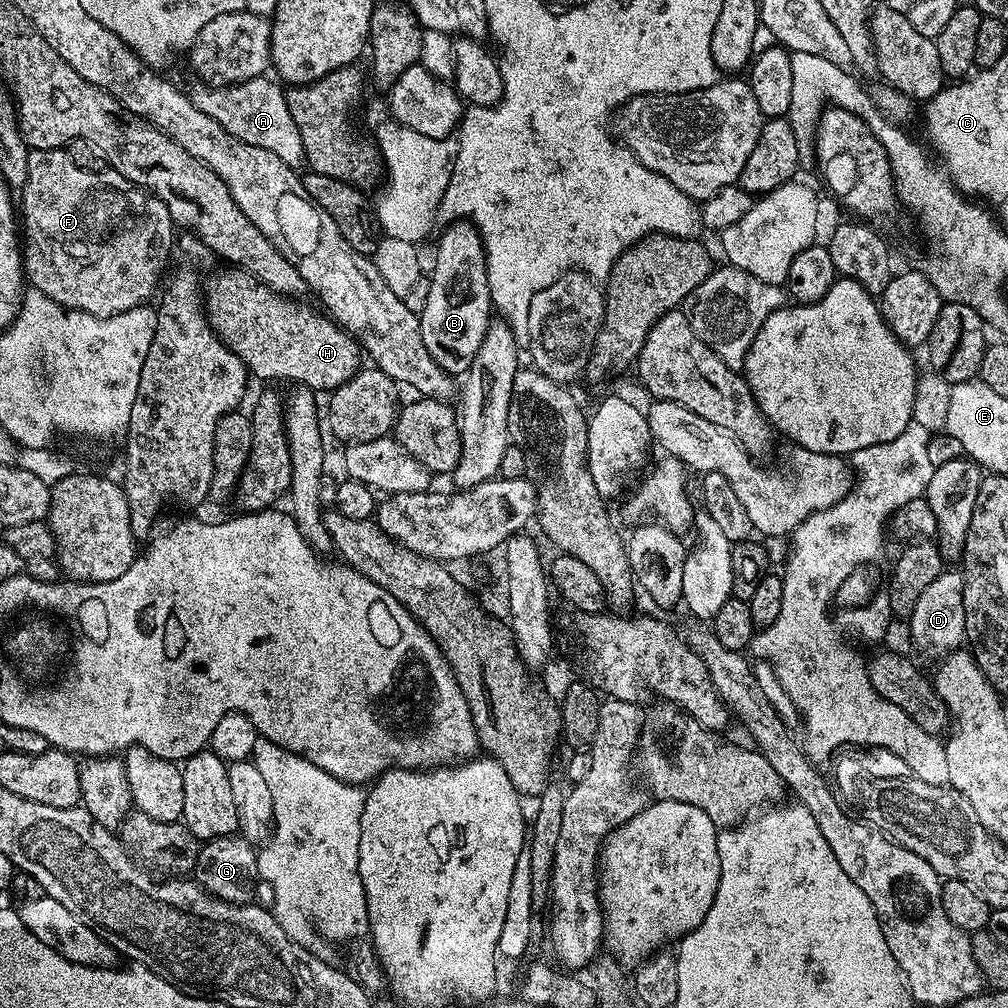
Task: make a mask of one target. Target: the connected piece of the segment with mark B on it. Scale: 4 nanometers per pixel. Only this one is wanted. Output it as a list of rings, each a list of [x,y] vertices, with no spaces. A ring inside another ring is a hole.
[[[453,222],[443,231],[436,244],[436,265],[430,274],[429,301],[419,314],[420,329],[422,342],[426,342],[426,350],[430,350],[430,358],[434,358],[442,370],[464,374],[474,362],[489,324],[493,323],[494,297],[488,285],[480,231],[470,222]]]

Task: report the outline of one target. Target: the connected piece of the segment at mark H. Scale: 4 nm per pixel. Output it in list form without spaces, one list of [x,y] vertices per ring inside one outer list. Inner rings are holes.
[[[229,267],[229,272],[220,272],[216,281],[206,288],[206,311],[208,324],[224,345],[238,358],[253,377],[260,380],[294,380],[294,384],[312,389],[317,394],[331,394],[348,384],[362,367],[362,349],[356,337],[344,331],[335,320],[323,311],[311,308],[308,304],[299,304],[299,299],[280,295],[256,276],[243,268]]]

